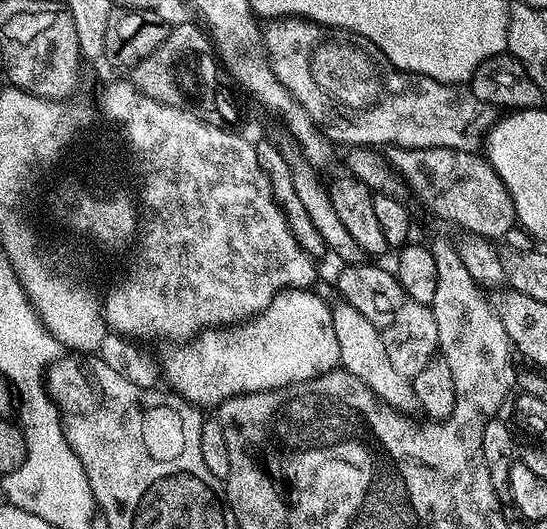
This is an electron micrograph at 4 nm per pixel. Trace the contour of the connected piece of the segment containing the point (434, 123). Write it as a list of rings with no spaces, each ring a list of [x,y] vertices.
[[[276,18],[264,28],[264,45],[278,82],[310,114],[329,141],[343,146],[379,146],[396,144],[402,148],[455,148],[468,150],[476,136],[472,127],[480,120],[482,105],[474,98],[471,87],[443,84],[422,74],[393,68],[387,58],[366,38],[344,28],[325,28],[303,18]]]

